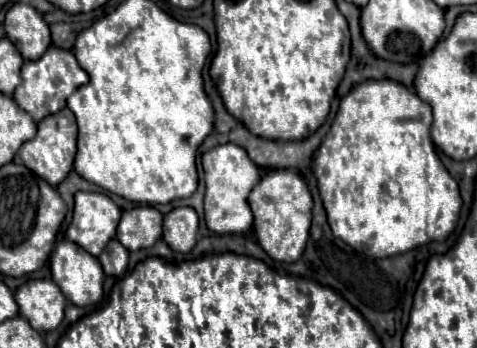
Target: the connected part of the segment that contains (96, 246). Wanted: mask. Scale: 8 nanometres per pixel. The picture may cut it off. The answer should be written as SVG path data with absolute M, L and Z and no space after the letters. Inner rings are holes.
M76 193L72 223L66 231L68 239L78 243L90 255L98 257L106 243L114 239L122 211L104 193Z

